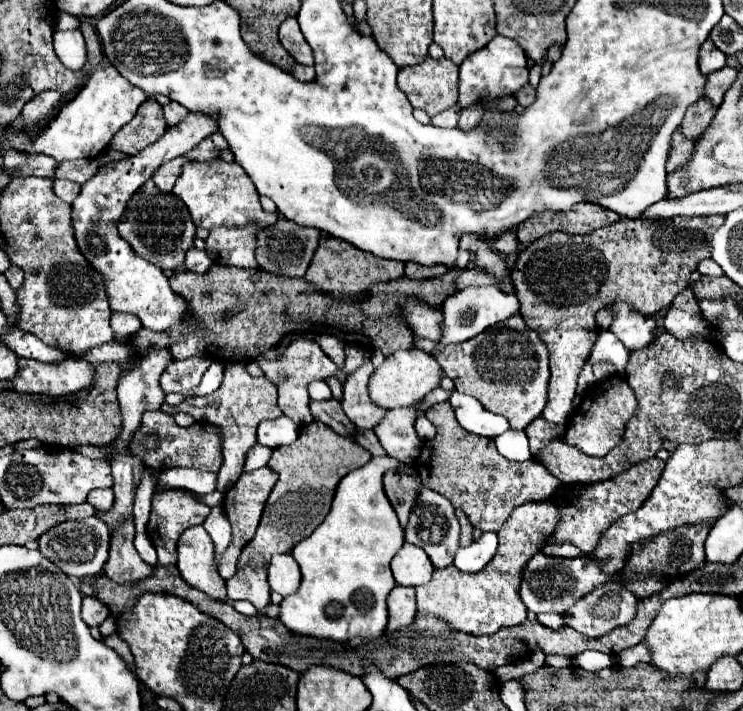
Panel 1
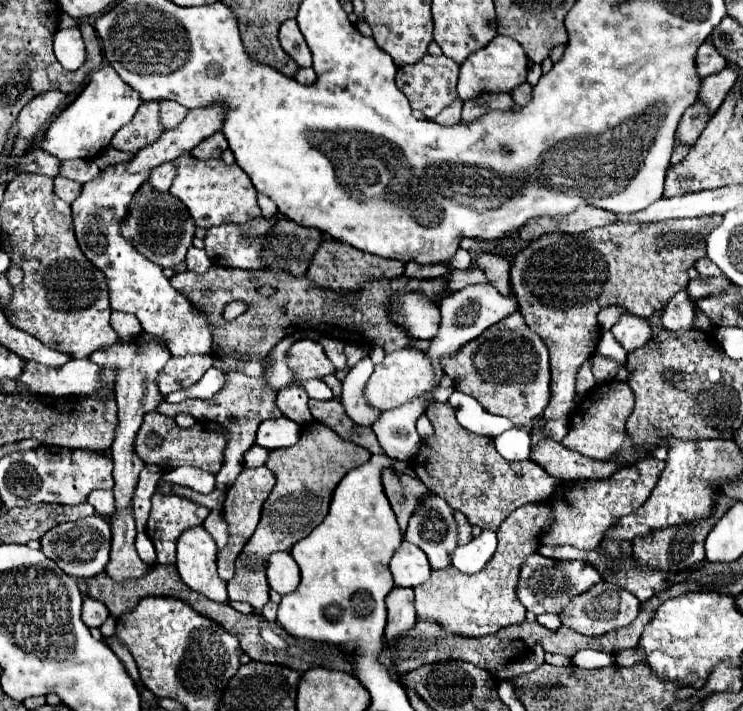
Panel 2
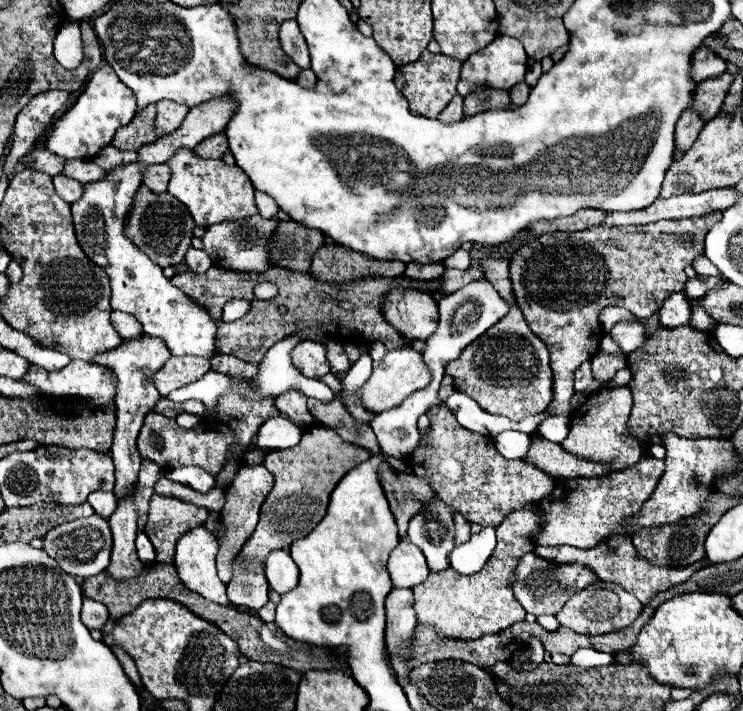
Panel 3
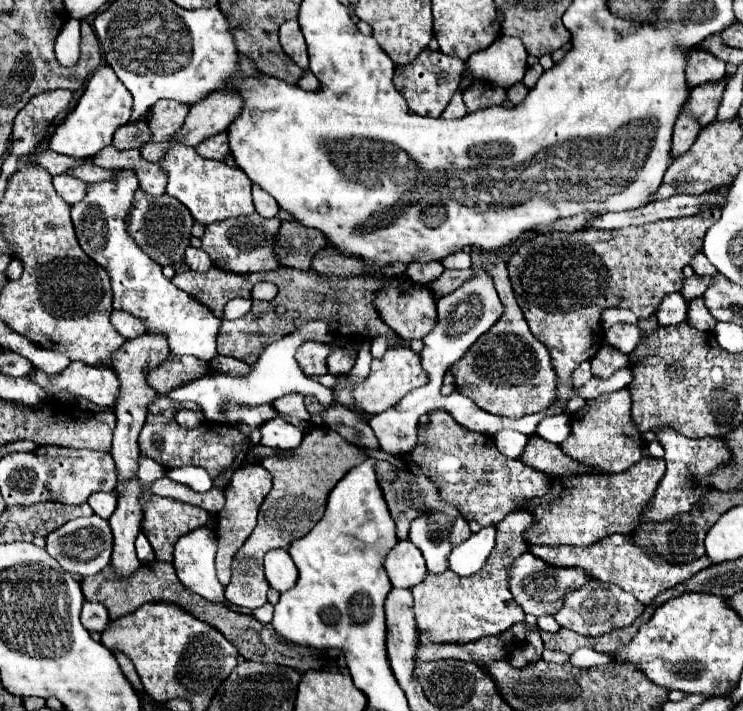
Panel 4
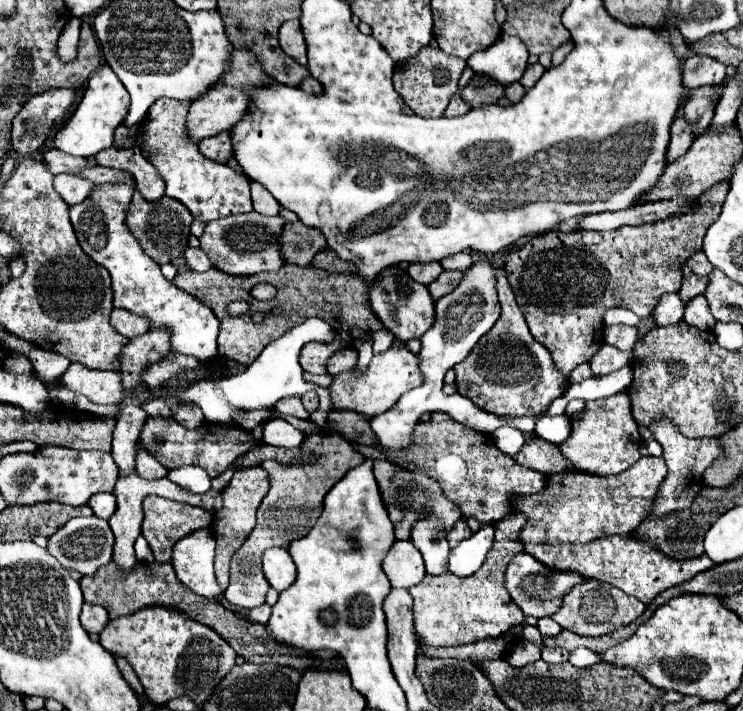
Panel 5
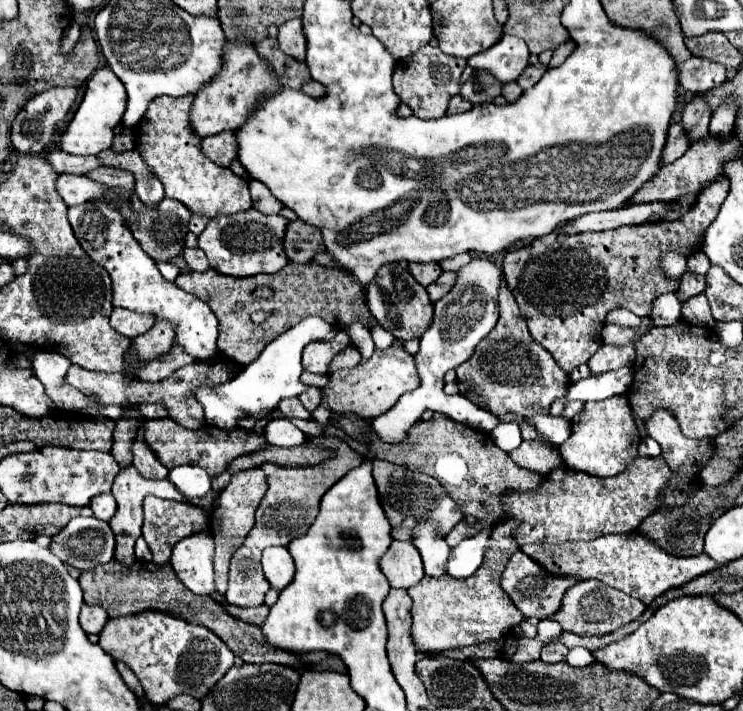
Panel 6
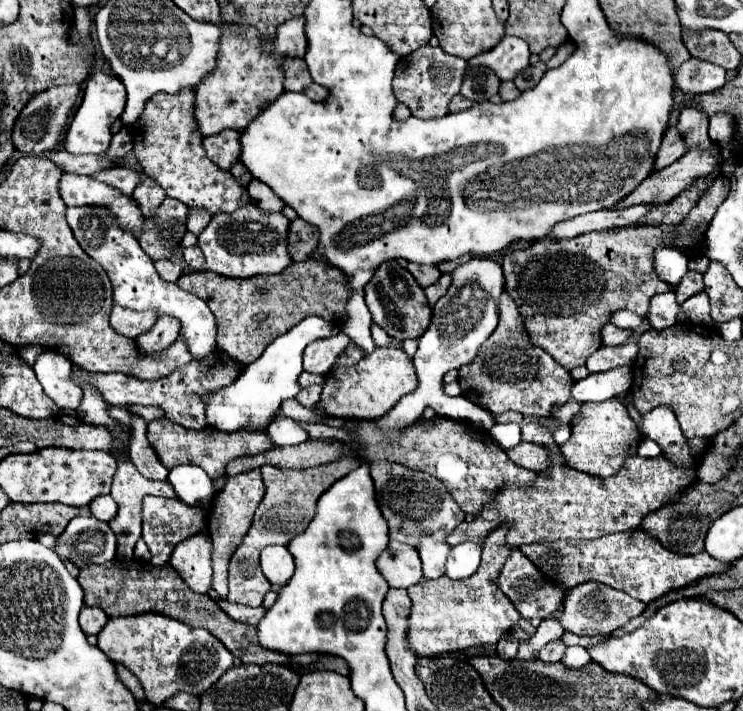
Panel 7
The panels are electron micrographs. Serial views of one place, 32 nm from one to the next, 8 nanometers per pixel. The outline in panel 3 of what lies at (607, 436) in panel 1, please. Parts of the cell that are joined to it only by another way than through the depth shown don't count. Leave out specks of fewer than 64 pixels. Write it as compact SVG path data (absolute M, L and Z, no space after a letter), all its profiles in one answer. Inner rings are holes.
M628 386L602 390L596 396L590 396L582 404L582 408L570 414L570 434L562 442L562 448L582 460L592 460L596 464L610 466L614 472L634 466L642 458L642 444L628 426L630 408L632 394Z

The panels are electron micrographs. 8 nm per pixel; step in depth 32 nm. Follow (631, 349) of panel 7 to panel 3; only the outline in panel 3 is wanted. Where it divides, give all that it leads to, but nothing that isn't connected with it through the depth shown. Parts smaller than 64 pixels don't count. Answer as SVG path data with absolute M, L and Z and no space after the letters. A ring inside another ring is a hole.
M598 352L592 358L592 374L600 382L610 380L624 366L626 366L626 358L620 358L620 356L616 358L616 356L610 356L610 354L604 354L604 352Z

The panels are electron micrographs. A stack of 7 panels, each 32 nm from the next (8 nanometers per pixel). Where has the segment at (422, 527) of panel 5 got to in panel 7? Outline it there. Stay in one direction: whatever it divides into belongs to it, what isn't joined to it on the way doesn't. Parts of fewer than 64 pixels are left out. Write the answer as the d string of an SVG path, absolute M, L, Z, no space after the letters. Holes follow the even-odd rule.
M426 538L418 546L420 560L422 560L422 572L424 578L434 580L444 574L444 562L450 552L450 546L446 542L434 542L432 538Z

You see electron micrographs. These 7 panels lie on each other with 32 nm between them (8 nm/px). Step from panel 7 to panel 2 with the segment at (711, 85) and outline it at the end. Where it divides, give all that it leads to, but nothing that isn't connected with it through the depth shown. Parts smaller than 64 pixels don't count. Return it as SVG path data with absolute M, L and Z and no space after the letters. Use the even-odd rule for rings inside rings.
M702 44L696 54L696 74L700 78L718 74L726 68L726 60L718 54L718 50L712 44Z

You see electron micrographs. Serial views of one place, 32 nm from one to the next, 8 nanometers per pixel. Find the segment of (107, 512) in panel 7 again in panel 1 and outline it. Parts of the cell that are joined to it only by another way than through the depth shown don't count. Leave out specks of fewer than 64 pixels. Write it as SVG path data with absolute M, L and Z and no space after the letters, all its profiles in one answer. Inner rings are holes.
M92 490L88 494L88 502L96 508L96 512L110 512L114 504L114 494L112 490Z

